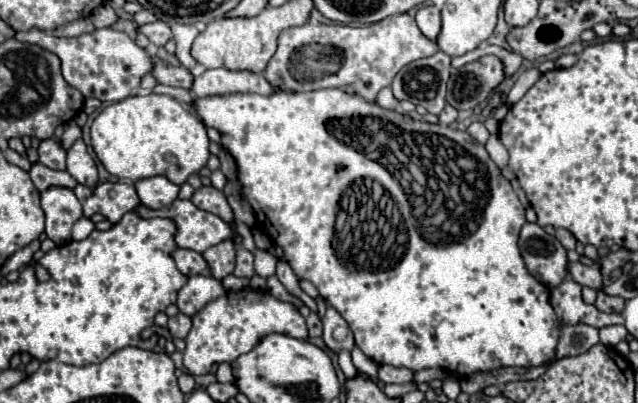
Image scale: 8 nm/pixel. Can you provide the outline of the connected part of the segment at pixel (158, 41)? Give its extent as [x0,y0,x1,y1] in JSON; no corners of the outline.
[138,22,172,46]

